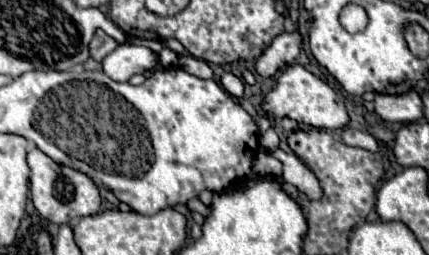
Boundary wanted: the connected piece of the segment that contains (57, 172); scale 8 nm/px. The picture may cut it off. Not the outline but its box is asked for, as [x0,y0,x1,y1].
[27,148,101,224]

